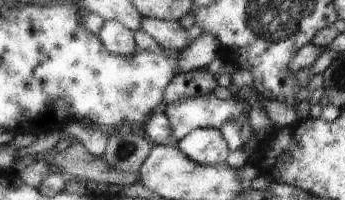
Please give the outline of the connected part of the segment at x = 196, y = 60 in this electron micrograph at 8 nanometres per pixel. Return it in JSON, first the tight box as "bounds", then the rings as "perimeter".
{"bounds":[181,33,220,73],"perimeter":[[[204,33],[184,50],[181,50],[181,72],[185,73],[200,67],[208,66],[216,56],[220,55],[218,40],[210,33]]]}

